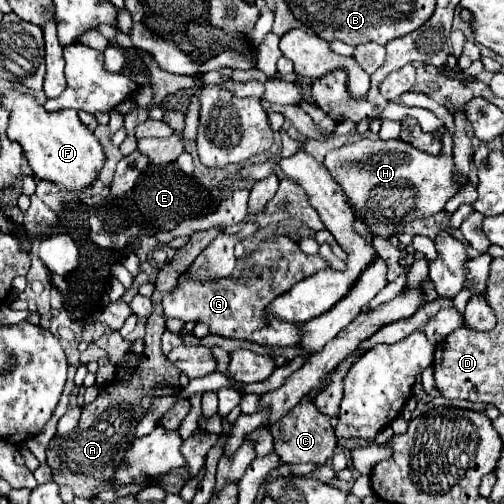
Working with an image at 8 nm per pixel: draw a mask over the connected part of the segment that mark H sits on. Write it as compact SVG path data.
M444 134L442 156L426 154L402 140L360 138L352 144L334 148L324 158L324 168L346 192L350 206L364 216L364 224L374 236L390 240L400 226L428 218L444 210L444 204L458 192L452 184L452 138Z

